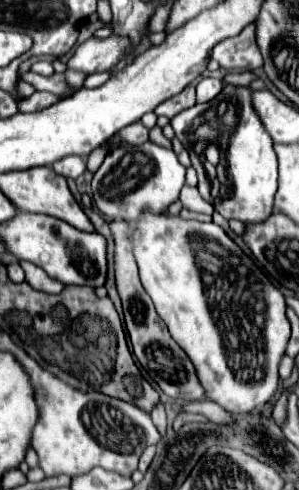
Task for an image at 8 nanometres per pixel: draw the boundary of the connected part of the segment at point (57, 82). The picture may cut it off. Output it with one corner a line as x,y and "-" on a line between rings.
28,71
28,73
22,75
22,79
28,81
28,83
32,83
40,91
50,91
50,93
58,95
60,99
66,99
66,97
70,97
74,93
72,87
68,87
68,83
66,83
66,79
64,79
62,73
54,73
50,77
42,77
42,75
36,75
36,73

